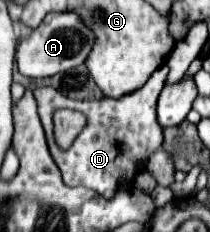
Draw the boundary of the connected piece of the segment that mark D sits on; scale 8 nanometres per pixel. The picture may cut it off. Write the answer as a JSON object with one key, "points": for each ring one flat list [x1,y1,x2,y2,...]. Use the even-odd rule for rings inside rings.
{"points":[[159,67,151,79,137,91,123,95,119,99,99,99,99,101,75,101,63,97,53,87,35,89,35,99,39,105,39,117,45,127,49,151,63,173,63,183,69,187,83,185,97,191,101,197,111,199,119,185,129,185,139,167,145,163,147,155,159,149,163,141,163,129,155,119,157,97,165,85,169,67],[57,109,75,109,81,111,87,119,87,127,77,135,69,149,61,149,53,133,53,115]]}

